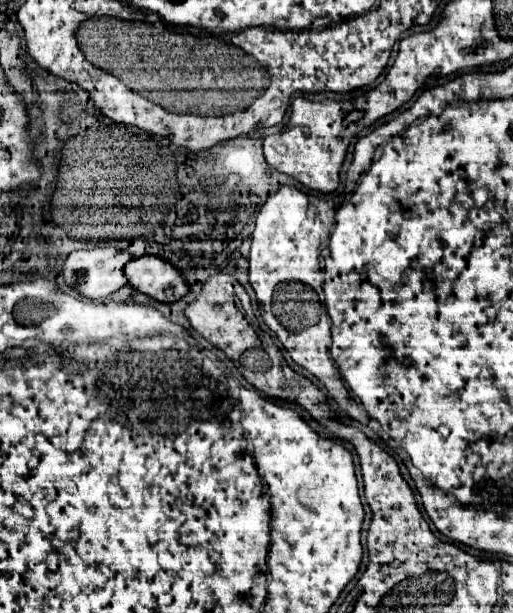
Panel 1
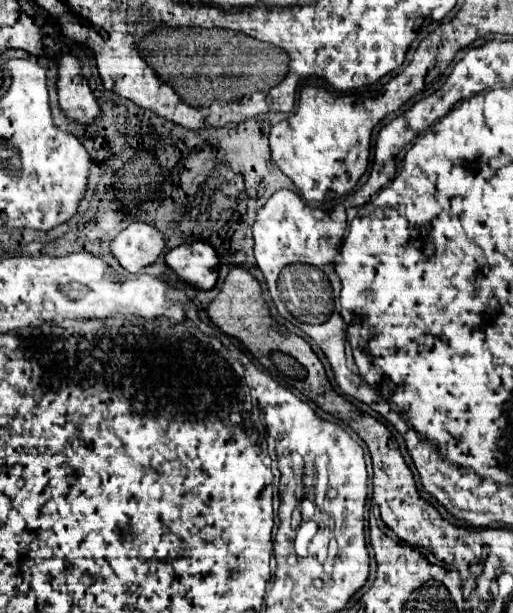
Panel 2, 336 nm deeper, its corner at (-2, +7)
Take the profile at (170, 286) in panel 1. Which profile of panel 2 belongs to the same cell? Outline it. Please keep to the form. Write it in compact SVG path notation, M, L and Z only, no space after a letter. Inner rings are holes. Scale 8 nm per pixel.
M194 241L180 245L166 253L166 263L172 267L178 277L196 285L198 289L212 289L218 279L220 259L214 247L206 241Z

